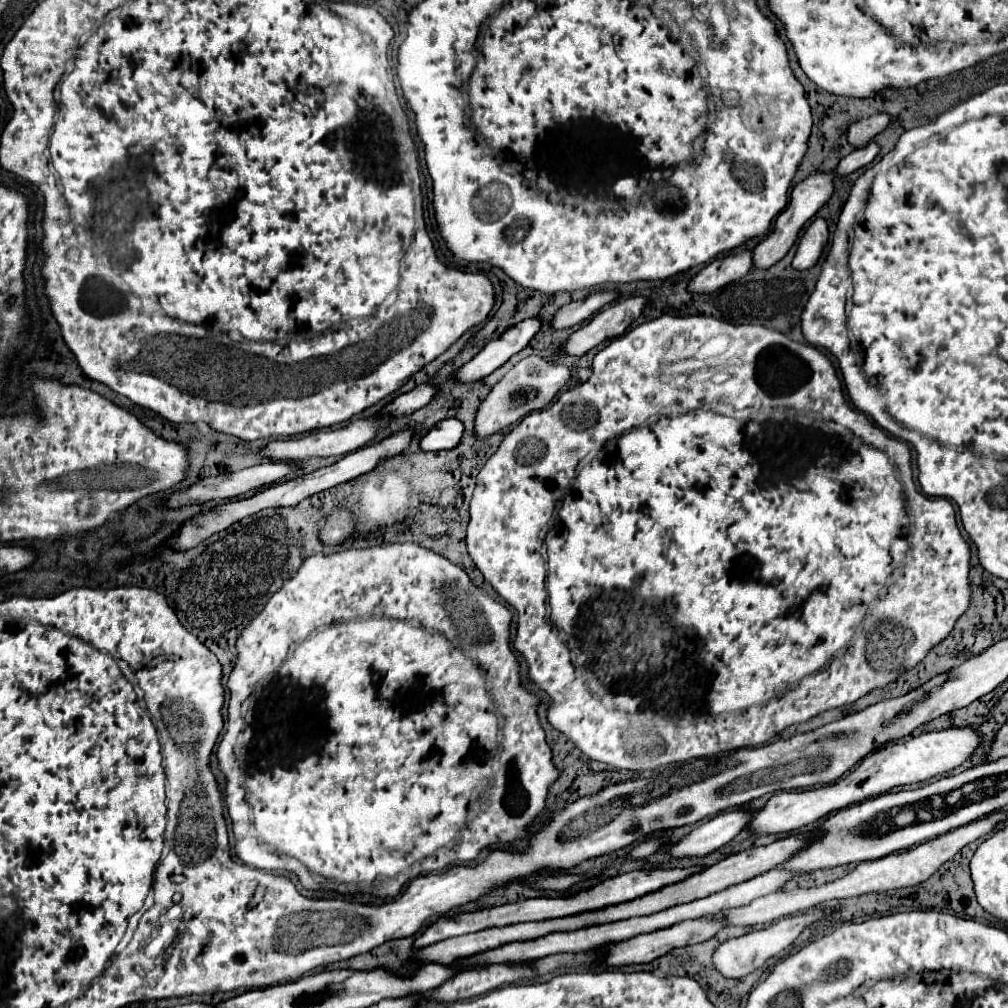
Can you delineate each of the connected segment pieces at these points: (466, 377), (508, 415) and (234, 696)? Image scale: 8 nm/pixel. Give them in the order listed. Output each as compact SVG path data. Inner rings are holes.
M529 317L521 321L521 325L513 325L513 329L507 329L499 339L487 343L481 353L477 353L469 363L465 363L455 373L455 379L459 383L469 383L487 377L489 373L499 369L509 357L527 347L529 341L539 333L541 325L541 317Z
M531 355L523 361L519 361L487 395L487 399L481 403L475 419L475 433L477 437L489 437L497 431L503 431L505 427L519 423L525 415L533 411L545 409L553 397L567 385L571 379L571 369L561 367L555 361L549 361L541 355Z
M415 543L379 545L371 549L349 549L349 551L339 551L335 555L319 553L305 559L297 575L289 579L269 599L265 609L241 631L237 639L237 651L239 651L237 665L227 681L231 697L228 703L227 732L218 744L217 760L221 772L227 777L225 801L233 823L237 855L251 865L253 865L253 857L257 855L257 869L261 865L267 871L271 869L293 871L297 873L303 888L311 890L311 887L315 887L315 873L321 877L339 879L347 883L373 881L377 877L393 879L397 873L409 869L415 861L419 859L429 861L429 857L425 855L433 853L433 849L449 849L449 853L437 853L437 871L439 871L443 867L457 865L453 861L465 863L475 859L477 853L491 843L509 843L515 839L523 839L525 827L545 807L547 785L557 779L557 769L551 763L551 749L545 743L545 733L535 715L537 699L519 685L519 665L509 647L509 623L511 623L511 611L501 603L497 603L495 599L487 597L481 589L477 589L469 581L463 569L459 569L445 557L427 551ZM492 777L493 785L489 785L489 793L485 793L485 797L481 797L479 801L481 789L488 785Z

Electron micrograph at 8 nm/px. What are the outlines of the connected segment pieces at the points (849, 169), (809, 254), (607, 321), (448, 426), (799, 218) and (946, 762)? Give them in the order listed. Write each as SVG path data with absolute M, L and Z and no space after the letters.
M871 141L869 145L861 147L861 149L855 149L853 153L849 153L847 157L843 157L843 159L839 161L837 173L839 173L839 175L849 175L849 173L853 173L853 171L869 165L869 163L877 157L879 151L881 151L881 147L879 147L875 141Z
M815 217L813 223L805 229L803 237L799 239L797 253L793 257L793 267L799 271L813 267L819 261L823 247L827 245L827 239L829 239L827 221L823 217Z
M629 297L625 301L619 301L617 305L609 305L601 313L597 313L585 327L575 331L569 341L563 345L565 353L569 355L583 355L591 347L603 343L605 339L617 339L625 333L625 329L631 325L633 319L637 319L643 309L651 301L647 297Z
M443 419L439 421L423 439L421 449L423 451L443 451L443 449L455 449L461 443L463 437L463 425L457 419Z
M819 171L819 173L813 173L809 177L805 177L801 183L797 183L791 191L791 199L789 199L789 205L787 209L783 209L779 213L779 217L775 219L773 223L773 229L771 233L753 249L753 267L755 269L767 269L771 267L773 263L777 263L781 257L787 255L787 251L791 249L791 245L795 243L801 227L811 219L815 217L815 213L831 199L833 191L835 191L835 185L833 181L837 179L837 173L835 171Z
M951 727L951 729L943 729L943 731L921 733L907 741L887 745L887 747L867 755L853 773L837 779L831 785L825 785L825 787L813 789L813 791L791 791L791 793L779 791L779 793L775 793L753 815L749 829L757 837L777 835L777 833L797 833L803 827L815 825L819 819L831 815L833 811L839 811L839 809L851 807L855 803L861 803L865 799L877 797L895 787L917 785L917 783L929 781L933 777L947 775L953 769L961 767L965 761L969 761L973 757L973 753L979 749L981 741L983 741L983 737L973 727Z

